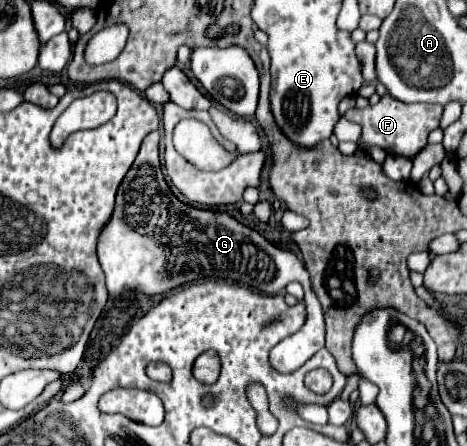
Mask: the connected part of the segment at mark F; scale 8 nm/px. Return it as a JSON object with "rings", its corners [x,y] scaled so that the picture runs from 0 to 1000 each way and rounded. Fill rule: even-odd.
{"rings":[[[820,213],[807,235],[790,235],[782,244],[747,244],[739,253],[739,267],[773,280],[773,312],[769,334],[782,343],[782,330],[816,330],[829,348],[854,348],[854,352],[889,352],[910,325],[919,294],[940,285],[949,258],[949,235],[931,231],[859,231],[842,222],[837,213]]]}

